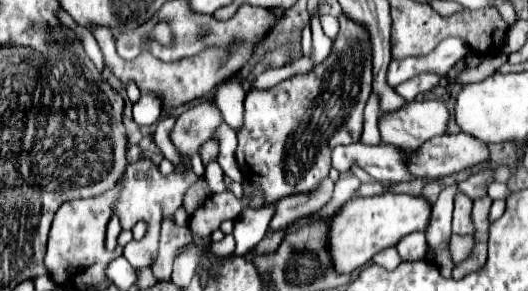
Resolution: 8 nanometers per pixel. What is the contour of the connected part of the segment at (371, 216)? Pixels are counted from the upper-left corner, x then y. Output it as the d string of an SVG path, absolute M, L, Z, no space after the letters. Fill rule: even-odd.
M385 193L375 197L351 197L337 215L333 215L331 221L331 255L335 259L335 267L339 267L341 273L351 273L363 265L367 265L379 251L395 247L405 235L421 231L425 233L431 221L431 203L423 197L413 195L397 195L397 193Z

